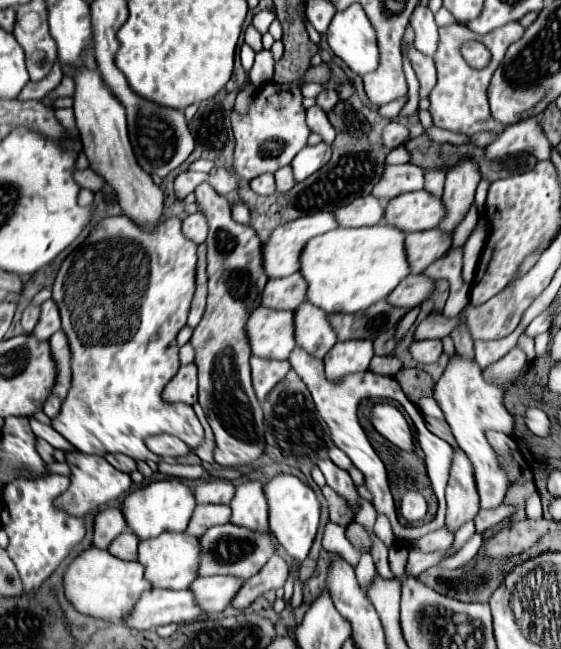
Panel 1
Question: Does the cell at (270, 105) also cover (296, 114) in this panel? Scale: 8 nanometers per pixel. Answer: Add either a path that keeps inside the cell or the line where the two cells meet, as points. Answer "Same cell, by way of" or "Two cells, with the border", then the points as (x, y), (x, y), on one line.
Same cell, by way of (283, 127)

